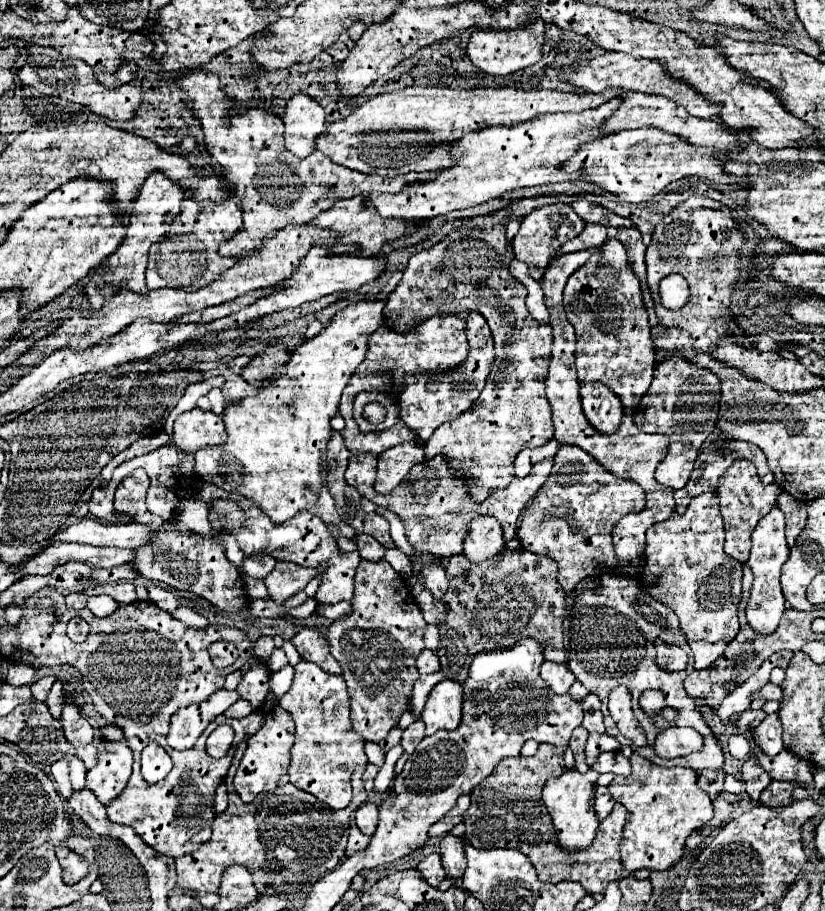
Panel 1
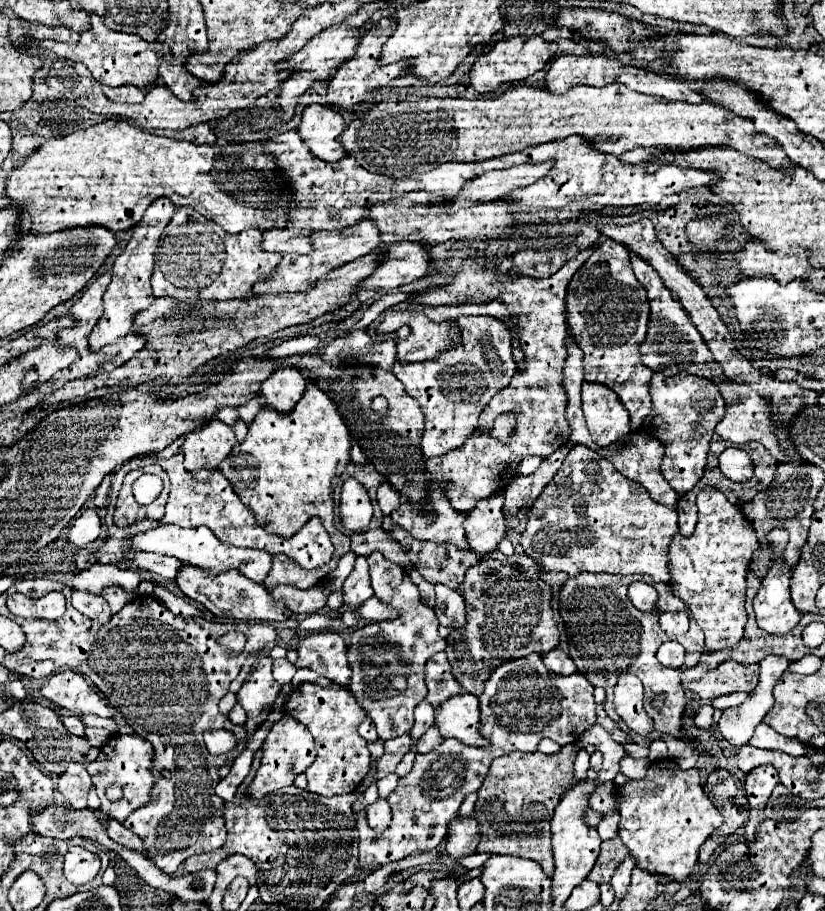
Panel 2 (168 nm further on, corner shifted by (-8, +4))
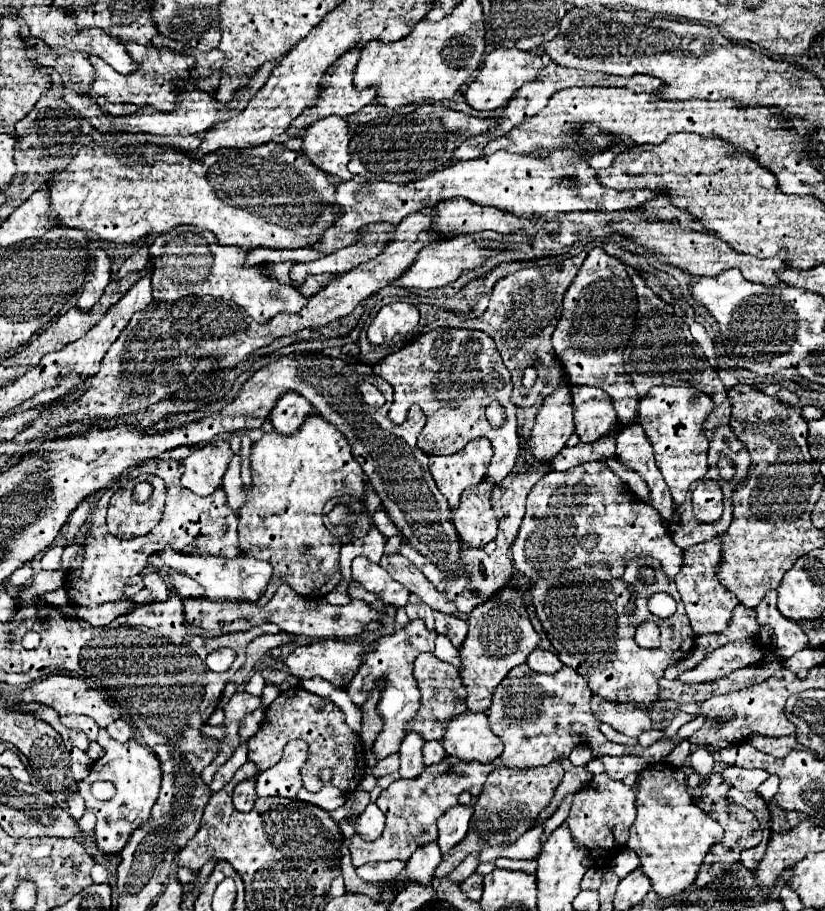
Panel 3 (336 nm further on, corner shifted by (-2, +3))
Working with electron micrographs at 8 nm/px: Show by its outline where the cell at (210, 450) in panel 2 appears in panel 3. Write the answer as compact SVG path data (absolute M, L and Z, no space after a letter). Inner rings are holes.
M221 439L197 447L189 457L183 459L185 473L181 477L181 483L197 495L211 495L213 489L221 485L231 455L233 451L229 443Z

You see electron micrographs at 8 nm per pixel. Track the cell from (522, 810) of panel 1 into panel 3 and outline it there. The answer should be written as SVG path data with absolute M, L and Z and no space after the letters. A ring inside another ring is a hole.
M557 761L529 769L513 769L503 765L493 769L485 781L481 795L477 795L467 837L457 847L453 847L453 851L443 855L443 861L437 867L435 877L445 877L447 873L451 873L463 861L463 857L467 857L473 851L483 851L485 847L495 845L501 847L513 845L525 831L529 831L535 825L539 813L551 803L553 793L563 779L563 773L565 771Z

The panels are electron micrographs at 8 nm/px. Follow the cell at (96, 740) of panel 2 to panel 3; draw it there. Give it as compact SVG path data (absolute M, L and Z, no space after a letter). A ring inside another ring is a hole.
M117 719L115 723L111 723L109 727L105 727L105 731L117 739L117 741L127 741L133 737L133 731L131 731L131 725L127 725L123 719Z

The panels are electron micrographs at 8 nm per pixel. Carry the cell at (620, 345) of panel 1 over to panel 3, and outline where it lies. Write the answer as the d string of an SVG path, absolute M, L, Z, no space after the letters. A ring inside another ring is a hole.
M601 247L591 249L569 285L561 309L561 319L553 331L553 349L565 365L569 381L573 385L595 385L605 389L619 421L623 425L635 423L639 395L623 365L623 349L629 343L637 315L637 295L631 277L627 275L627 267L617 257L607 255Z

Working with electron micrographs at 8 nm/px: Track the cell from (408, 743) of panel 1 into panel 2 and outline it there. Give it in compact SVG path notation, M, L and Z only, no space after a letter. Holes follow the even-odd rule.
M433 726L433 728L429 728L429 730L425 732L425 736L419 740L417 752L419 752L419 754L427 754L431 748L439 746L439 742L443 742L443 736L441 736L439 730L435 730L435 726Z

